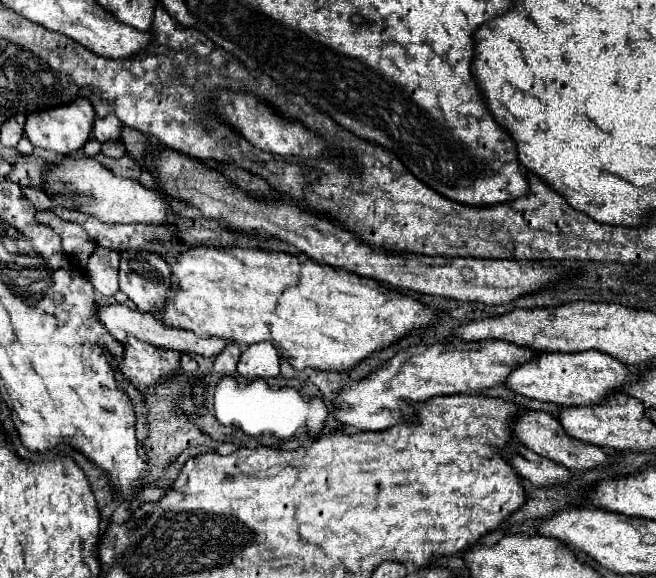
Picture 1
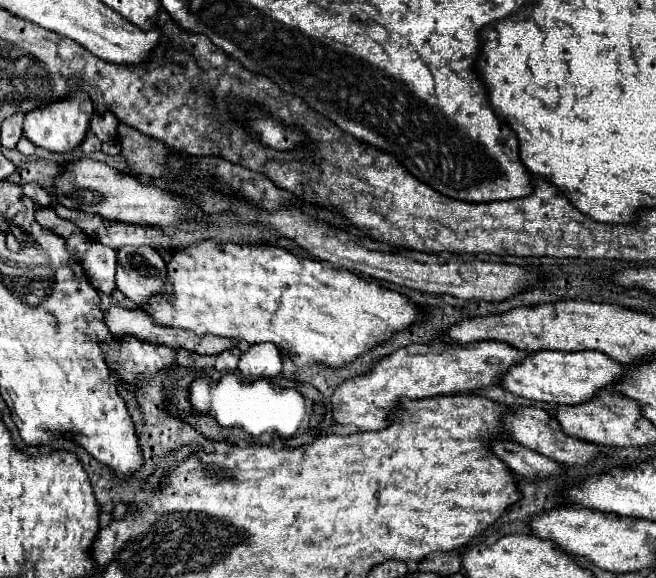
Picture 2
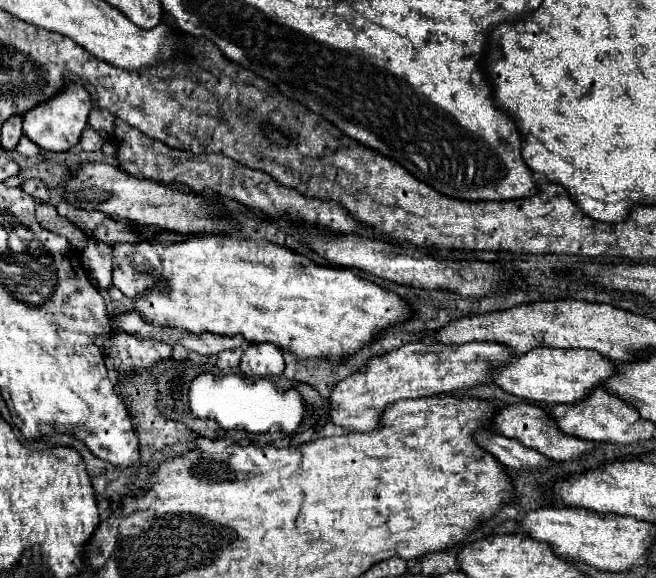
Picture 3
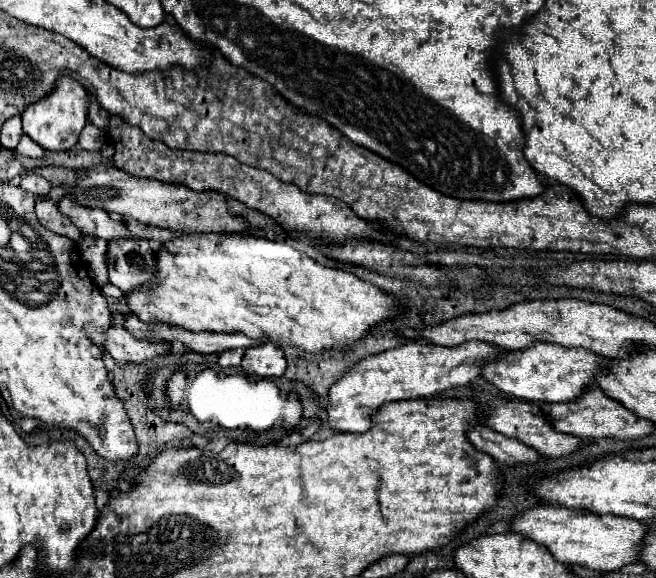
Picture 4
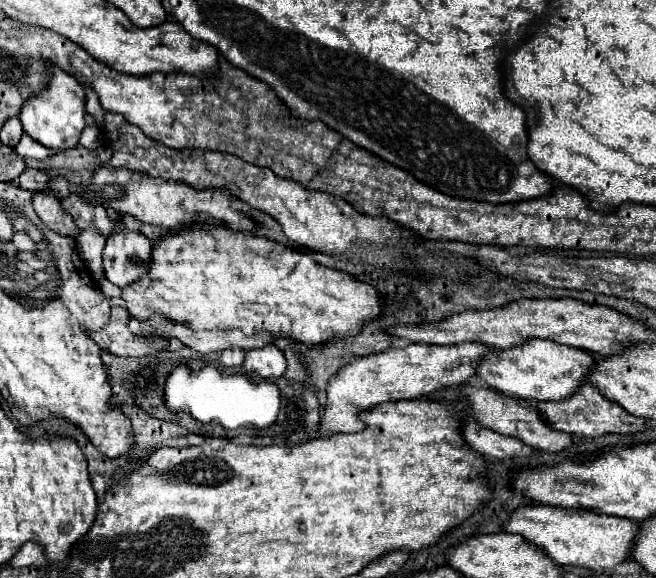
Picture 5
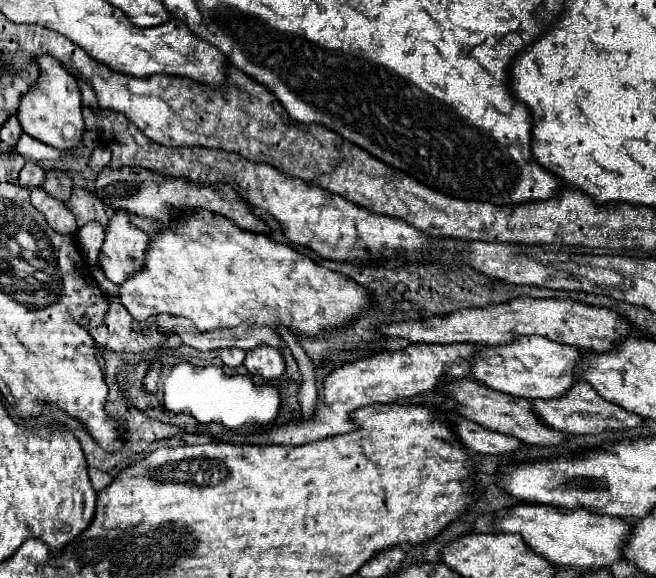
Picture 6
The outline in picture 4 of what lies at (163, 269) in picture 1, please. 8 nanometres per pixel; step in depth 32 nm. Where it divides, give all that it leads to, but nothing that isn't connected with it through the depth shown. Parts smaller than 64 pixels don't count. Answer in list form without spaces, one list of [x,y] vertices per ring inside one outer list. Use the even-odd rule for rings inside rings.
[[[138,236],[110,240],[106,262],[110,282],[122,292],[130,292],[132,288],[138,288],[144,280],[150,280],[152,268],[156,266],[150,240]]]

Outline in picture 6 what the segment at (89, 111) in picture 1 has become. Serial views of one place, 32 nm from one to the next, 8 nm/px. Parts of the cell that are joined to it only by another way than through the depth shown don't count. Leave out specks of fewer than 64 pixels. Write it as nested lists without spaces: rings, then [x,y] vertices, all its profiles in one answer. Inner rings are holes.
[[[36,56],[36,66],[40,70],[38,80],[22,96],[18,106],[18,120],[22,130],[36,140],[42,140],[54,148],[68,150],[82,142],[84,120],[82,120],[82,100],[76,86],[76,78],[62,68],[62,64],[52,56]]]

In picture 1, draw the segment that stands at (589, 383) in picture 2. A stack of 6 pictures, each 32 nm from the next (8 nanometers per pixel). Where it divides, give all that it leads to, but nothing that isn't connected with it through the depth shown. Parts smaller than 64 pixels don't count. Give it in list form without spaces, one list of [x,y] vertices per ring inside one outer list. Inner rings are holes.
[[[586,350],[576,354],[564,354],[564,352],[540,352],[534,356],[534,360],[528,360],[520,366],[516,366],[508,378],[506,386],[522,394],[526,398],[542,400],[542,402],[554,402],[560,406],[586,406],[596,404],[604,396],[608,396],[612,390],[622,388],[628,382],[636,380],[636,370],[630,372],[630,368],[616,358],[598,352],[598,350]]]

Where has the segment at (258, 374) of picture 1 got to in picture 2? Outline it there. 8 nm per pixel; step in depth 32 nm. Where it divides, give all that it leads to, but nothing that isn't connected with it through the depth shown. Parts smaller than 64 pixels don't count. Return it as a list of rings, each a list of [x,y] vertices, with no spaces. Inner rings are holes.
[[[254,344],[240,356],[238,370],[246,378],[278,376],[282,372],[282,354],[274,344]]]

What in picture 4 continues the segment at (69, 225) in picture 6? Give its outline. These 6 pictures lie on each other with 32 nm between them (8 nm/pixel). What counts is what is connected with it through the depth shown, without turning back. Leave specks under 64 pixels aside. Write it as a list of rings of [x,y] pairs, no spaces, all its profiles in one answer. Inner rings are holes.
[[[36,196],[36,216],[38,216],[40,224],[44,224],[48,230],[62,234],[62,236],[68,236],[74,242],[78,242],[82,236],[82,232],[72,224],[72,220],[68,216],[64,216],[58,210],[58,204],[50,198]]]

